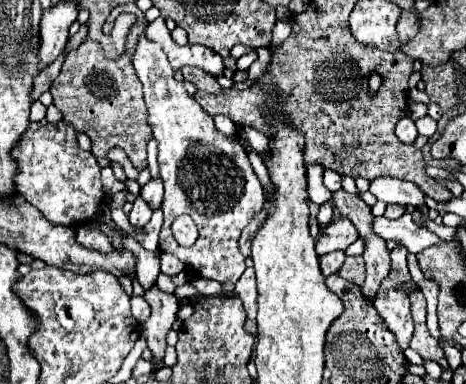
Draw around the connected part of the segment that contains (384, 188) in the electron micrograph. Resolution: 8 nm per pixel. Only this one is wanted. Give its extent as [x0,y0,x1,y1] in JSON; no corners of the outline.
[370,178,424,206]

